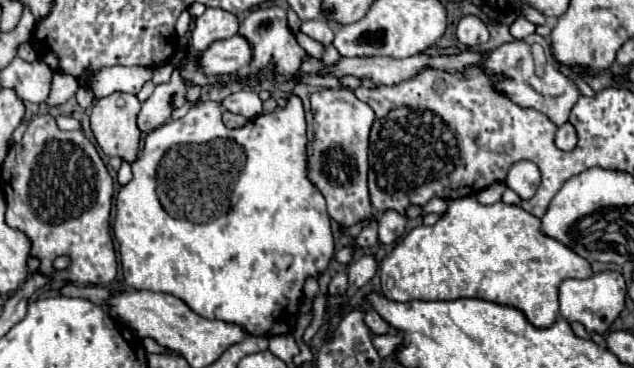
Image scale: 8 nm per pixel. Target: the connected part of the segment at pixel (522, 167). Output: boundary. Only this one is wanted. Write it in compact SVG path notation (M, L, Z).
M521 160L521 162L517 162L517 164L509 170L505 182L507 182L507 186L509 186L513 192L517 192L517 194L521 196L521 200L529 200L529 198L535 194L539 182L541 182L539 168L537 168L537 164L533 164L533 162Z

